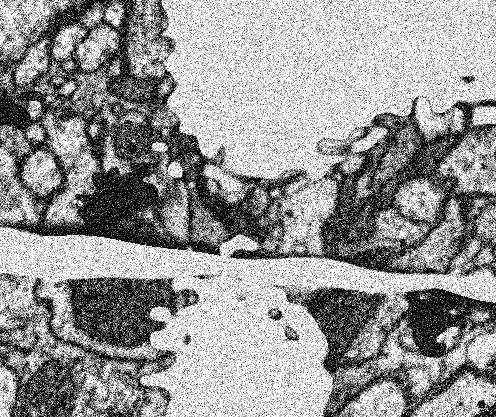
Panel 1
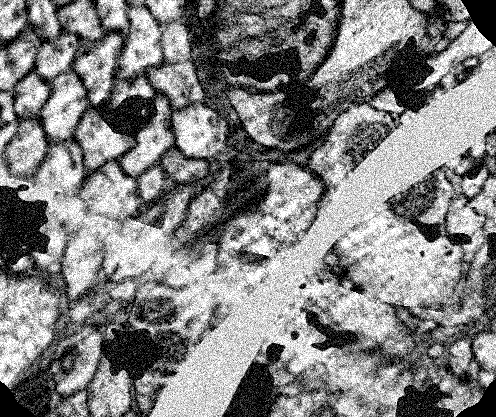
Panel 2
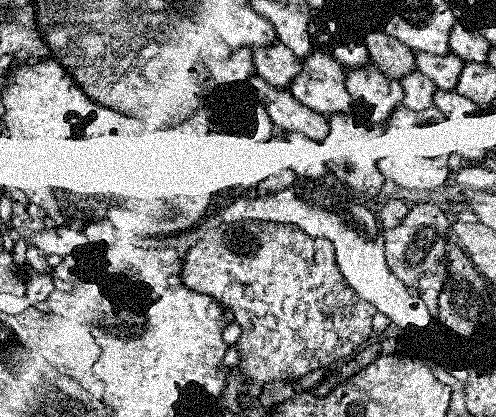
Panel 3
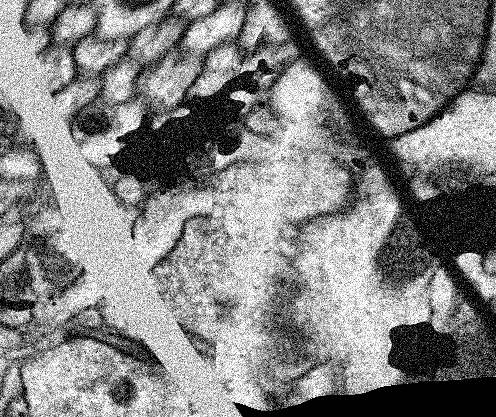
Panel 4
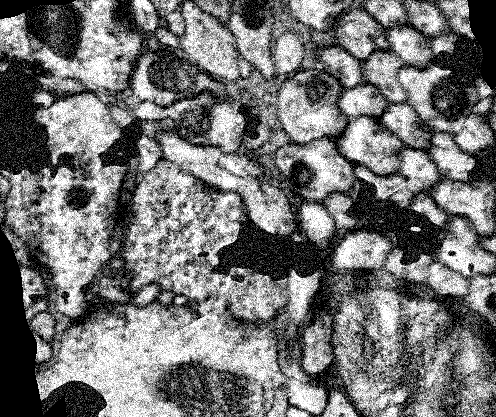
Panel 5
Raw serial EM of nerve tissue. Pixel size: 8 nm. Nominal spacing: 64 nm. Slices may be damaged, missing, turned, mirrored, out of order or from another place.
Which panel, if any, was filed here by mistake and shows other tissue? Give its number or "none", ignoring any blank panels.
1

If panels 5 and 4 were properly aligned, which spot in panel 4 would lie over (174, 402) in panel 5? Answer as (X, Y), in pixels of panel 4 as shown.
(408, 284)

